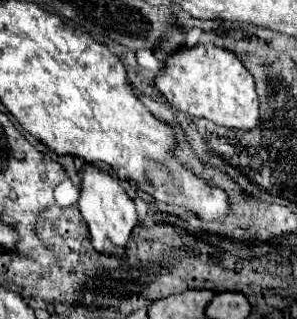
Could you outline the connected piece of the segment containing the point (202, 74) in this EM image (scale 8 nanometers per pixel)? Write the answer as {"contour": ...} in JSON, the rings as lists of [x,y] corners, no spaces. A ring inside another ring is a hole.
{"contour":[[[197,43],[193,47],[183,45],[167,57],[163,71],[155,77],[155,85],[177,111],[189,113],[193,117],[205,117],[217,125],[243,131],[249,131],[257,125],[259,101],[253,75],[229,49],[207,43]]]}

